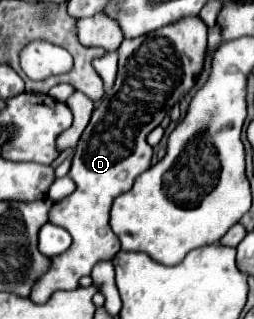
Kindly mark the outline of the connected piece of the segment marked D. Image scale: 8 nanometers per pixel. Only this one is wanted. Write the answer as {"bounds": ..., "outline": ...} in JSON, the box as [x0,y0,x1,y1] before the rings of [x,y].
{"bounds":[29,17,207,303],"outline":[[[187,17],[161,27],[145,39],[125,39],[121,43],[117,49],[119,71],[111,97],[101,99],[93,111],[71,161],[69,177],[75,181],[75,191],[53,203],[49,211],[49,223],[67,229],[73,243],[65,253],[51,257],[47,275],[41,275],[39,283],[31,289],[29,299],[33,303],[45,303],[59,289],[77,289],[79,279],[89,275],[99,261],[109,261],[117,255],[121,245],[109,227],[111,203],[117,195],[129,191],[133,181],[151,167],[153,149],[147,145],[147,135],[163,121],[179,97],[195,85],[195,75],[203,69],[205,47],[207,25],[199,17]]]}

